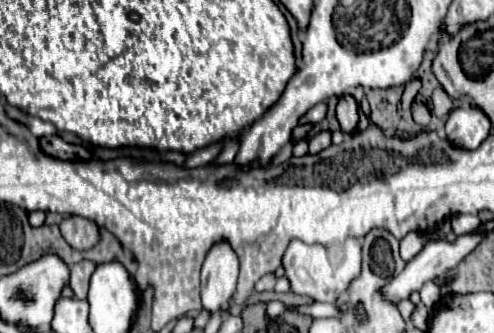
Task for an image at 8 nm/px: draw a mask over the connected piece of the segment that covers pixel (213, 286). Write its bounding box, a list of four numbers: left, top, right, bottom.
[202,243,238,315]

